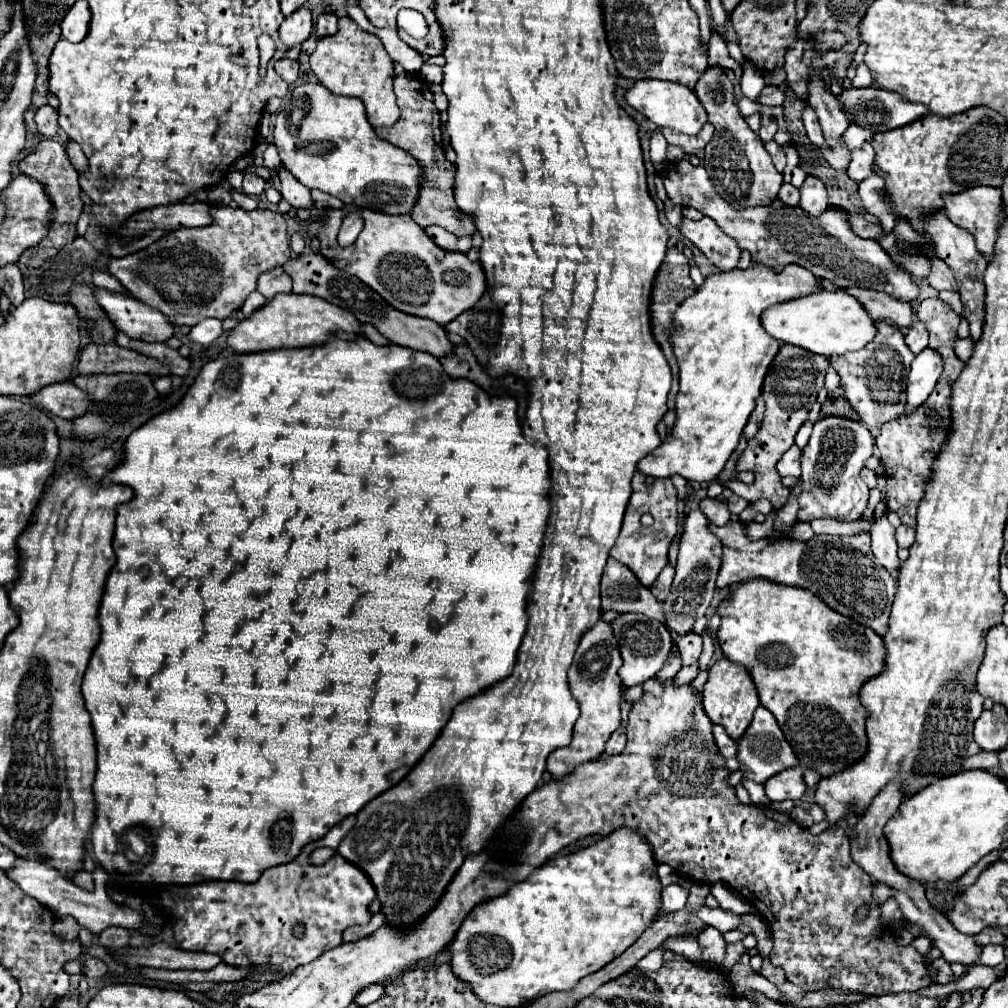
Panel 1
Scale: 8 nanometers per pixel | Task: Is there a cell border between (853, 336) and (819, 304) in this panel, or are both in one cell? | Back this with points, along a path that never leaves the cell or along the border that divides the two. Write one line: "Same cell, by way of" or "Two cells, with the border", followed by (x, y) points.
Same cell, by way of (834, 318)

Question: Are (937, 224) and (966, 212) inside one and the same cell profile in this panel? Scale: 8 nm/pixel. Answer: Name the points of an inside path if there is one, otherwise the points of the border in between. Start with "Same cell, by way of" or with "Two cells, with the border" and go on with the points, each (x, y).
Two cells, with the border (943, 212), (953, 224), (972, 234), (977, 250), (984, 257), (988, 258)

